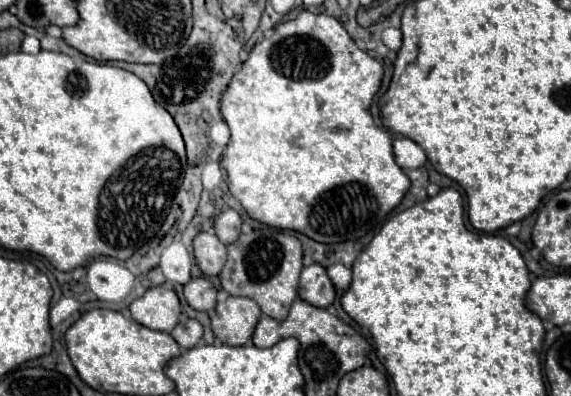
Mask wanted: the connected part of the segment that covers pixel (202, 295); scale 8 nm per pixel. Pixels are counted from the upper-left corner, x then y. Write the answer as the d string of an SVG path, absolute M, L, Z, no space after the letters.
M198 277L184 285L184 297L192 309L210 311L216 305L216 287L208 279Z

